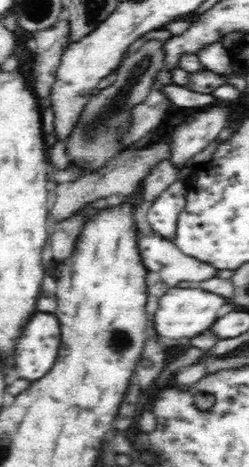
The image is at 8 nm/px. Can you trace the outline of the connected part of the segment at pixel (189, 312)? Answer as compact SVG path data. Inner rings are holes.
M171 286L159 297L158 308L154 313L153 325L156 326L158 337L170 339L192 337L208 329L218 319L218 311L226 305L226 299L217 293L199 288L184 288Z

